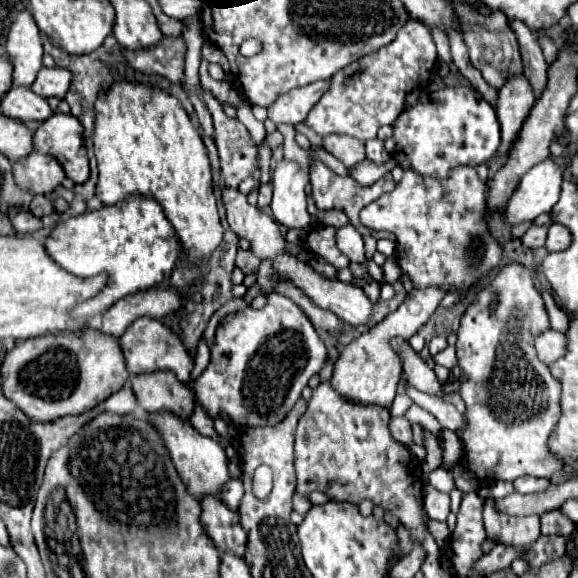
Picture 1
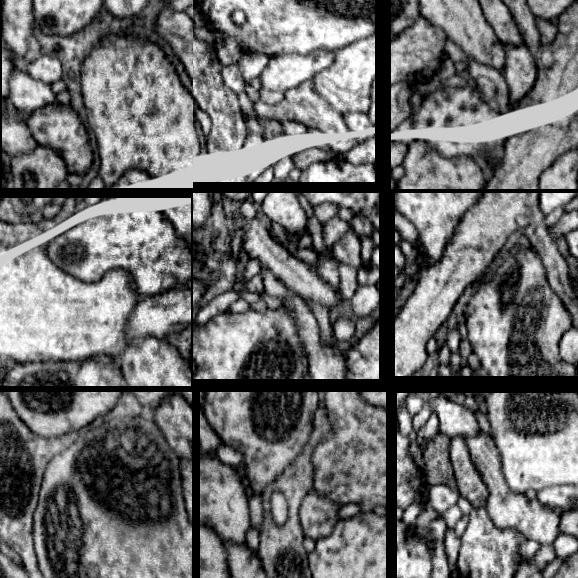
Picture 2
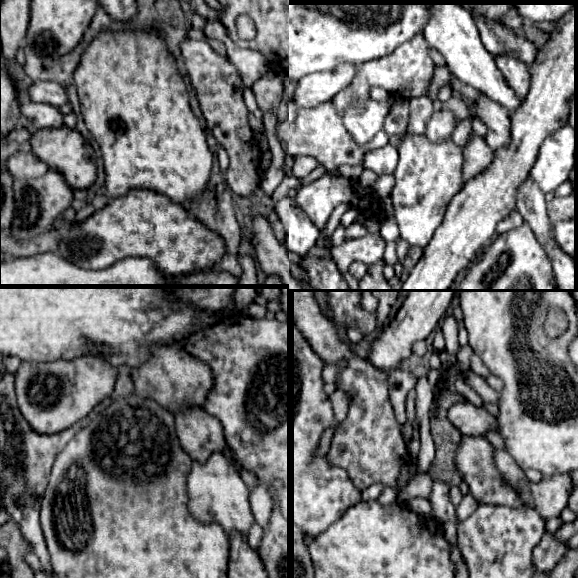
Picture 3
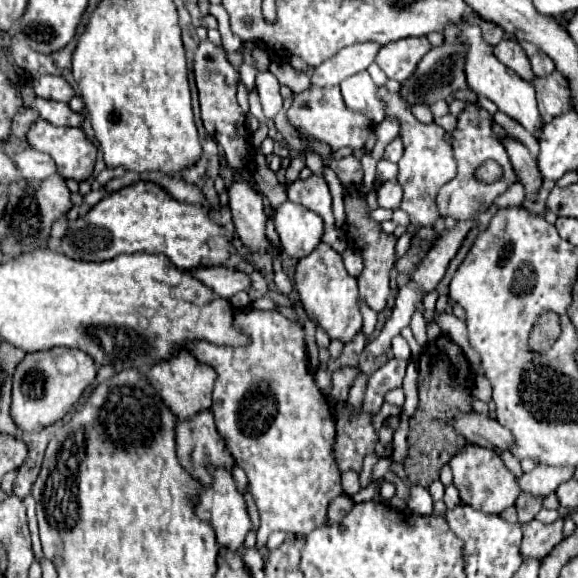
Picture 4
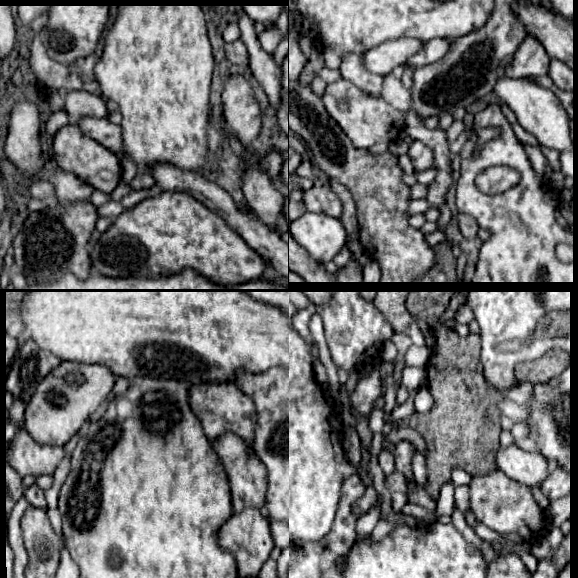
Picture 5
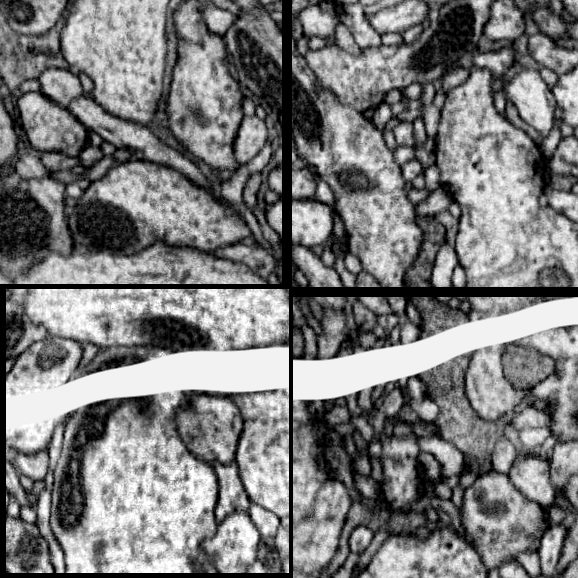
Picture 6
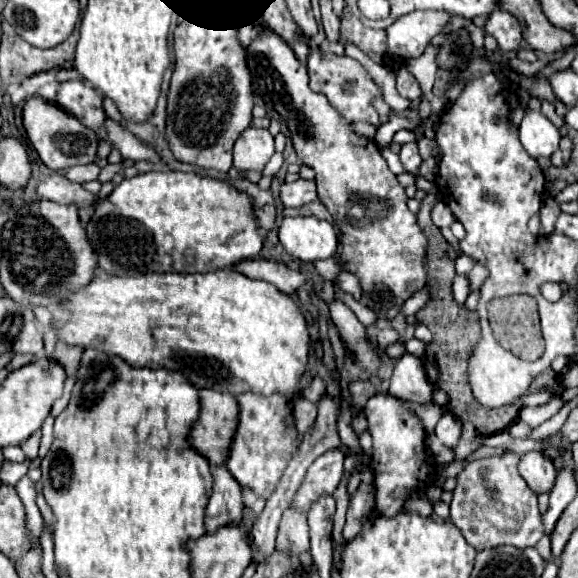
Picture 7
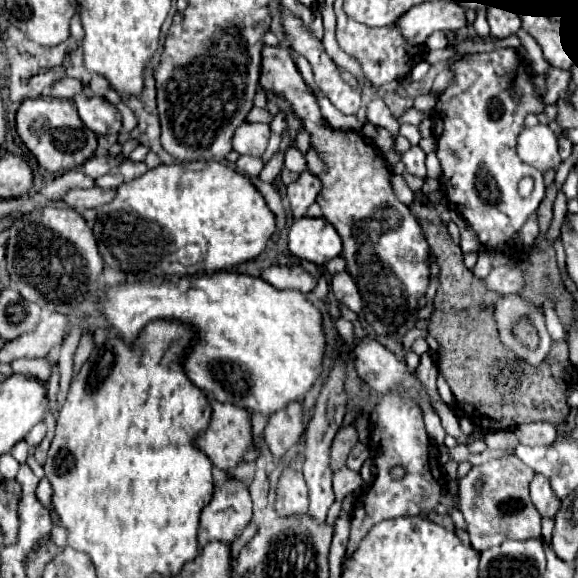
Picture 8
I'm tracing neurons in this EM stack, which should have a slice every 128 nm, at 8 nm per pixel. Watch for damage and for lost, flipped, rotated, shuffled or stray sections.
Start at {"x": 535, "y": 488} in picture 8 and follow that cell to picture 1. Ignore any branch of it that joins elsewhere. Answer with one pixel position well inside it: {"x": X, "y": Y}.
{"x": 418, "y": 373}

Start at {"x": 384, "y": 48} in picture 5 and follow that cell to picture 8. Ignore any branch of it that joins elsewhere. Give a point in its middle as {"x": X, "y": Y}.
{"x": 417, "y": 25}

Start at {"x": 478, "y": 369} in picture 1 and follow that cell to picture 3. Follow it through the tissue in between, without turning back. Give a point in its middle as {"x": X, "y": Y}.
{"x": 554, "y": 419}

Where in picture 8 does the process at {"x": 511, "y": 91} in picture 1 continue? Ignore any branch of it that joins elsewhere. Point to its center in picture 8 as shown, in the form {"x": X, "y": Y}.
{"x": 504, "y": 21}

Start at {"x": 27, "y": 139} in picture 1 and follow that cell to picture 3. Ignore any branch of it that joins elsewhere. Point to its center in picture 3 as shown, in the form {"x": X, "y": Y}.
{"x": 25, "y": 166}

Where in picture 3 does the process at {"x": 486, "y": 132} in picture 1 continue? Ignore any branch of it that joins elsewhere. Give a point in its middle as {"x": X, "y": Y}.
{"x": 441, "y": 127}

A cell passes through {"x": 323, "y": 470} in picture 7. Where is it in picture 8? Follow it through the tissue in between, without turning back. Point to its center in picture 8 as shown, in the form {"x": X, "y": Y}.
{"x": 347, "y": 437}

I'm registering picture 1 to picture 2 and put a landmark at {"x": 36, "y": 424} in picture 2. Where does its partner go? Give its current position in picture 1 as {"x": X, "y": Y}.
{"x": 34, "y": 409}

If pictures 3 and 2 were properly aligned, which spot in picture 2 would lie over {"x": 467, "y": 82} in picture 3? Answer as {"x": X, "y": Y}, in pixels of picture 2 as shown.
{"x": 475, "y": 68}

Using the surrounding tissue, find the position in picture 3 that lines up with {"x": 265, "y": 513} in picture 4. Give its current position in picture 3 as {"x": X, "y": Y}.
{"x": 275, "y": 518}

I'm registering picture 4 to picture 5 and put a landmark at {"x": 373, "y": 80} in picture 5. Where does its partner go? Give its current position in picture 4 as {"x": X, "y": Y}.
{"x": 352, "y": 74}

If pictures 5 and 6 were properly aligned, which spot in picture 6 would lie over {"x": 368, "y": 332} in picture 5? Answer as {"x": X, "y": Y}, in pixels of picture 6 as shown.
{"x": 355, "y": 309}

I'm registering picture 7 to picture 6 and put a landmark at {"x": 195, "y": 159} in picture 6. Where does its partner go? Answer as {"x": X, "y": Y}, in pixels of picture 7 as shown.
{"x": 204, "y": 173}

